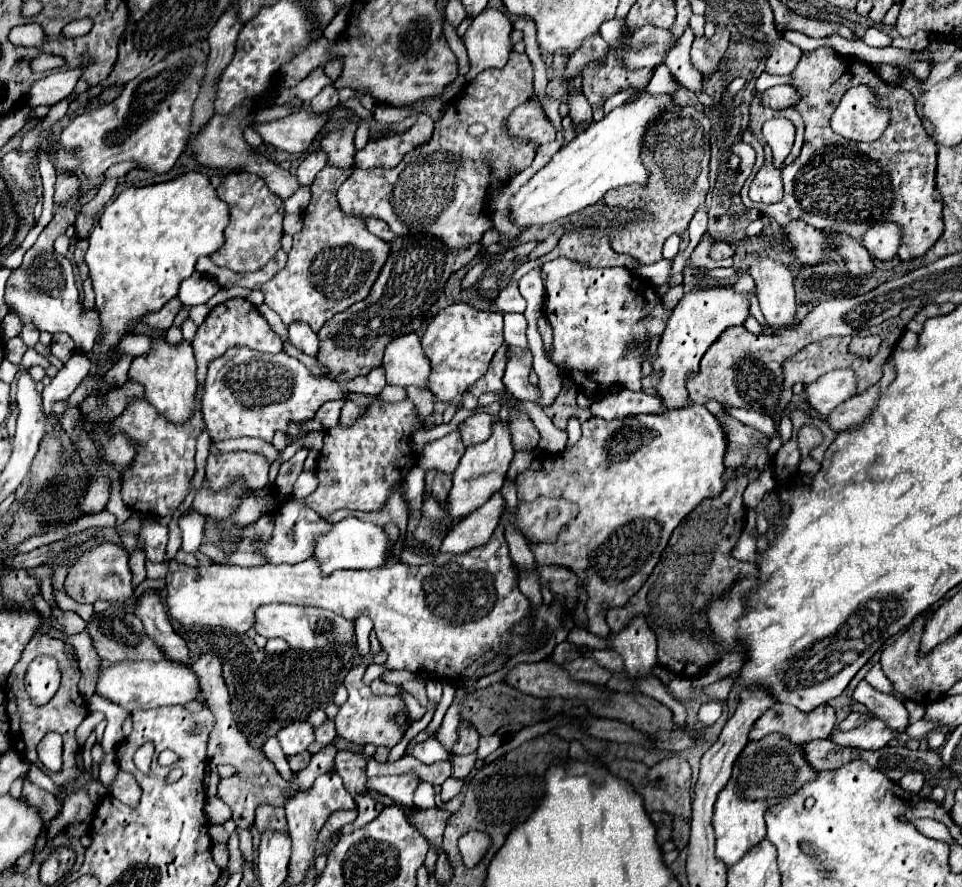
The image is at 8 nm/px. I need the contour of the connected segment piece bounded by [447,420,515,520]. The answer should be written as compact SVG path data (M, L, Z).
M497 420L493 426L493 434L487 442L481 442L479 446L471 446L465 450L457 470L453 472L453 488L449 492L447 498L447 512L451 512L451 516L455 520L463 520L467 518L471 512L475 512L477 508L481 508L495 492L501 490L509 464L513 460L515 450L511 448L511 432L509 432L509 424Z

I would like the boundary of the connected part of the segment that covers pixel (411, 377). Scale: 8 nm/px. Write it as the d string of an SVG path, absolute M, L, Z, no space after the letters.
M405 334L391 340L385 348L383 368L387 372L387 384L393 386L419 386L427 388L427 376L431 366L423 356L423 348L417 334Z

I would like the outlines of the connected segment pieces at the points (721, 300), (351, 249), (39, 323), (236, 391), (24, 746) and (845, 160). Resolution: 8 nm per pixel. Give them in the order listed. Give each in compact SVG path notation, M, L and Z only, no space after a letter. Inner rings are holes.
M691 288L677 308L671 312L667 320L667 328L661 336L661 344L657 354L653 356L651 368L659 374L659 382L655 386L657 396L663 400L665 410L685 408L691 404L685 382L689 374L699 370L699 360L707 352L707 348L731 326L741 326L747 320L747 298L737 294L733 288Z
M327 166L315 176L311 184L311 202L303 212L303 228L293 236L287 264L259 288L265 296L265 304L275 310L287 326L295 320L303 320L319 332L333 314L367 298L379 276L379 268L383 268L383 260L387 260L389 244L371 236L361 220L343 216L337 204L337 190L351 172L351 168L339 170Z
M73 210L55 212L53 220L39 234L37 242L27 250L23 264L11 270L5 288L5 304L13 314L19 316L21 324L33 324L39 332L49 332L49 334L65 332L73 338L77 350L91 352L95 336L99 332L99 314L95 310L89 312L81 310L83 306L79 304L79 290L73 278L73 266L65 256L57 254L53 248L53 242L73 224L75 224Z
M235 346L209 364L203 392L203 416L209 438L213 442L249 436L271 444L275 432L287 432L289 422L301 424L305 420L311 420L325 402L341 398L343 390L379 396L383 388L383 368L375 368L375 372L369 372L359 380L333 382L325 376L313 374L303 362L291 358L285 352L265 354L247 346Z
M37 634L33 636L33 640L27 644L27 648L23 650L23 656L21 660L15 664L15 668L11 670L11 676L7 680L7 716L9 716L9 724L11 724L11 740L13 740L13 748L17 752L21 752L31 764L39 766L53 782L55 786L65 786L69 784L71 780L75 780L81 772L83 772L83 760L81 760L81 748L75 740L75 730L77 726L85 720L87 716L87 702L85 698L79 694L77 690L77 682L81 678L81 672L79 672L78 661L71 660L65 652L65 642L61 638L51 638L47 634ZM41 654L47 654L47 656L54 657L59 664L59 669L61 671L61 688L59 692L55 694L55 698L45 704L43 708L35 708L25 692L25 686L23 686L23 678L25 678L25 670L27 666L31 664L33 658L41 656ZM49 732L59 732L63 736L63 768L59 772L49 772L37 758L37 744L41 742L41 738Z
M819 48L819 50L815 50L815 52L811 52L811 54L803 54L803 60L797 64L797 68L795 68L795 72L791 74L793 76L793 80L791 80L791 86L795 86L801 94L803 94L803 100L797 104L797 106L793 106L795 110L799 110L801 112L801 116L803 116L803 120L805 120L805 144L803 144L803 150L801 150L801 156L791 164L791 166L783 166L783 186L785 186L785 194L783 194L783 202L779 202L779 204L771 204L771 206L767 206L767 204L757 204L757 202L751 202L751 198L749 198L749 186L751 186L751 180L747 180L745 184L743 184L743 190L739 192L741 194L741 200L743 200L743 204L747 206L747 208L755 208L755 210L759 210L761 212L761 216L767 216L769 220L775 220L775 222L779 222L781 226L785 226L785 224L789 224L791 220L803 220L805 224L809 224L809 226L813 226L813 228L817 228L817 230L835 230L835 232L847 232L847 236L855 236L857 240L859 240L859 236L871 226L871 224L877 224L879 220L881 222L893 222L893 224L897 224L897 226L901 226L901 246L899 246L899 258L903 260L903 262L909 262L909 260L913 260L913 258L921 258L921 256L925 256L927 254L927 250L941 238L941 234L943 234L943 216L941 216L941 200L939 200L939 192L935 192L935 166L937 166L937 146L935 144L931 144L931 140L929 140L929 136L925 134L925 128L923 128L923 124L921 124L921 118L917 116L917 112L915 112L915 98L913 98L913 94L909 92L909 90L905 90L905 88L887 88L887 84L883 84L883 80L875 74L875 68L873 66L865 66L865 64L861 64L859 60L851 60L851 58L843 58L843 56L839 56L835 50L831 50L831 48ZM857 84L869 84L869 88L875 92L875 96L877 96L877 100L889 110L889 114L891 114L891 122L889 122L889 126L885 128L885 132L881 134L881 138L879 140L875 140L875 142L851 142L851 140L847 140L847 138L841 138L839 134L835 134L833 130L831 130L831 126L829 126L829 120L831 120L831 114L833 114L833 110L837 108L837 104L839 104L839 100L841 100L841 96L851 88L851 86L857 86Z

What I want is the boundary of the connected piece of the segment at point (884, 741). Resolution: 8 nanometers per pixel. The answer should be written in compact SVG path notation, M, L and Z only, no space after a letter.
M867 712L867 720L849 732L835 730L831 734L831 740L841 746L851 746L851 748L861 748L861 750L879 750L887 746L895 738L895 732L891 732L883 720L873 718L871 712Z

